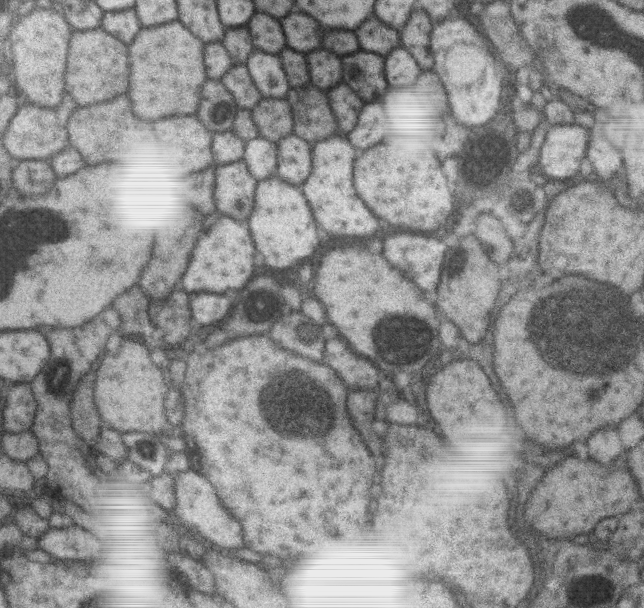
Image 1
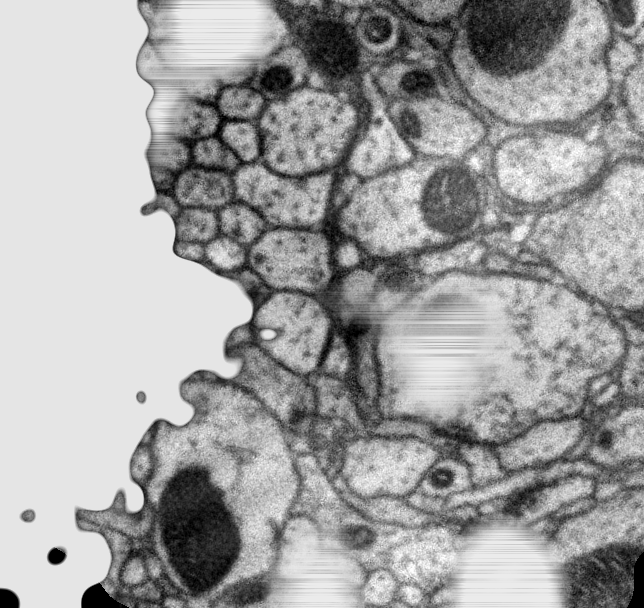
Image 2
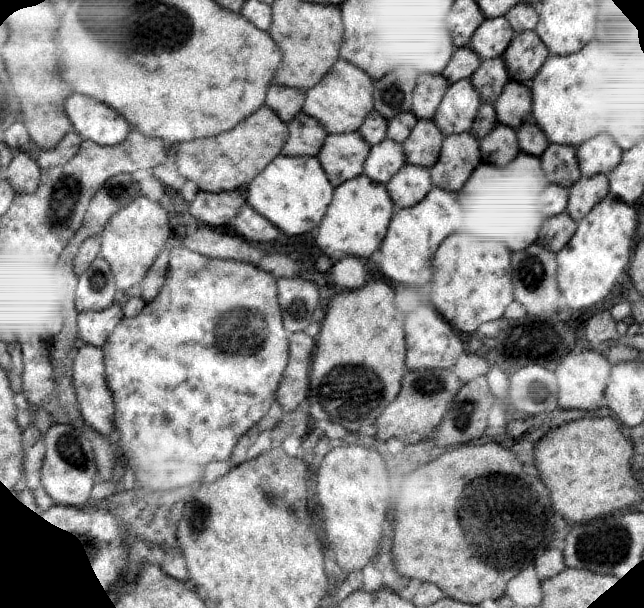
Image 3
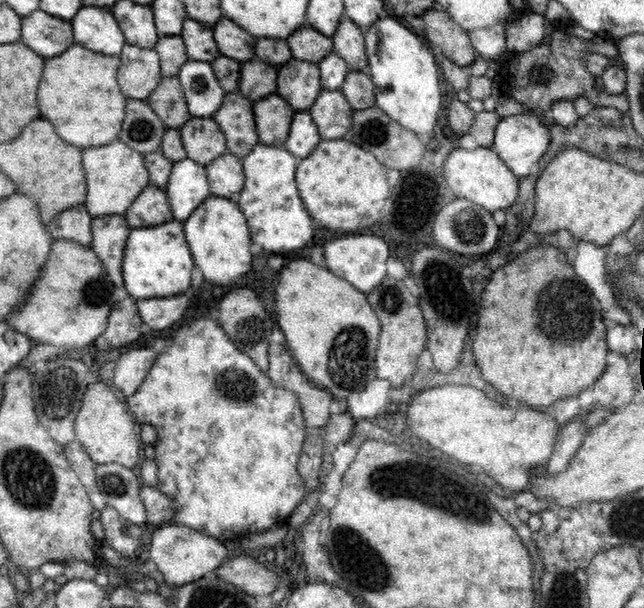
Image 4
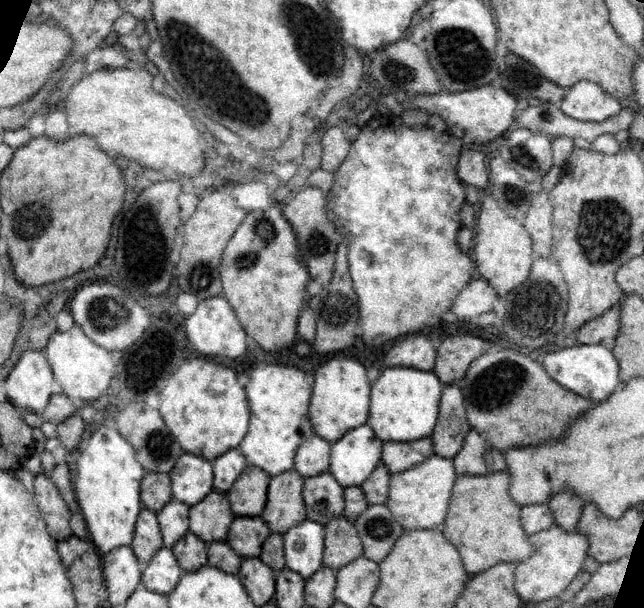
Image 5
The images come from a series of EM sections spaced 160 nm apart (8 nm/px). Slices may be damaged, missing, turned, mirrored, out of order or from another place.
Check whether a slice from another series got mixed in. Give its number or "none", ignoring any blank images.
none

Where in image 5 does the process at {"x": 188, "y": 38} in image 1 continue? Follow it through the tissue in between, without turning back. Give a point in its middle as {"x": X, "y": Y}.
{"x": 421, "y": 577}

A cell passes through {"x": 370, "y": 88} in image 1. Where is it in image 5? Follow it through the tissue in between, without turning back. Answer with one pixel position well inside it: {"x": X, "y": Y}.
{"x": 209, "y": 518}

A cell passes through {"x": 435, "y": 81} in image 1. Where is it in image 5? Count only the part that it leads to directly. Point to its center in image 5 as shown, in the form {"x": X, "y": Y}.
{"x": 155, "y": 491}

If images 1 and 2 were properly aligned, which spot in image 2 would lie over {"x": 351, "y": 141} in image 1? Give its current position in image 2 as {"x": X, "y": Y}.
{"x": 249, "y": 162}

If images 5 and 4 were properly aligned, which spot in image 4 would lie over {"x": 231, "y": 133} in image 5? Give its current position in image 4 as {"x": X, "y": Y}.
{"x": 410, "y": 449}

